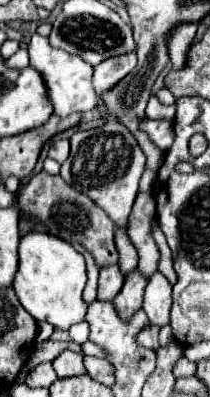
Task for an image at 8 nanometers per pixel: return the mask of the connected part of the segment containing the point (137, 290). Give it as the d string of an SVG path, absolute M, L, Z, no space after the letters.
M139 269L131 271L127 277L125 277L125 285L123 289L117 293L117 297L113 299L119 315L123 319L129 319L129 315L133 315L133 311L139 311L141 309L141 303L143 303L143 289L147 285L147 277L143 277L139 273Z

